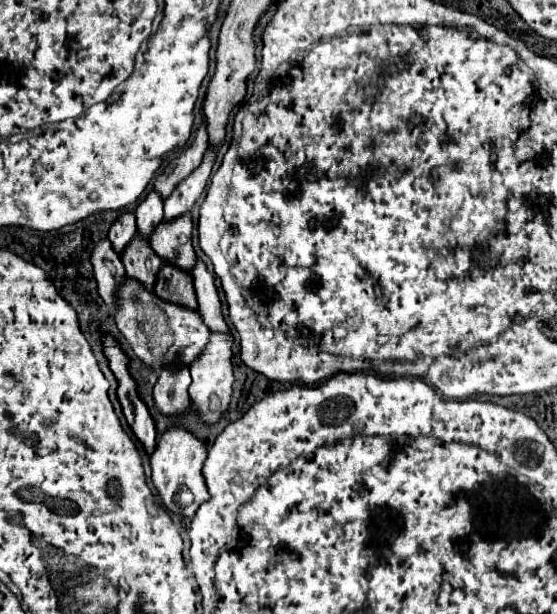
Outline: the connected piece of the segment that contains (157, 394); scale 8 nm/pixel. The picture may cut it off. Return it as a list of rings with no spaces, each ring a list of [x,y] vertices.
[[[169,366],[161,372],[155,388],[153,388],[153,398],[155,398],[155,408],[163,416],[181,416],[189,410],[189,394],[187,388],[191,384],[191,374],[183,366]]]

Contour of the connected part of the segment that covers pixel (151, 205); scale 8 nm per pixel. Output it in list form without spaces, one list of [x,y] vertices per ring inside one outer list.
[[[151,192],[137,208],[135,212],[137,218],[137,234],[141,238],[149,238],[153,228],[159,226],[159,222],[163,220],[163,200],[157,192]]]

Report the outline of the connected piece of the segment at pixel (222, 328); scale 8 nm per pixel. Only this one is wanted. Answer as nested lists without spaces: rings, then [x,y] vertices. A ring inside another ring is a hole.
[[[197,260],[197,266],[193,268],[193,280],[195,280],[195,292],[199,300],[199,312],[203,312],[203,322],[211,332],[219,334],[231,334],[229,326],[221,314],[221,302],[217,296],[217,288],[213,284],[213,276],[207,272],[205,264]]]

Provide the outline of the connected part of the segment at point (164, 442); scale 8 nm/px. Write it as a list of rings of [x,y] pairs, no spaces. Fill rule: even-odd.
[[[171,428],[163,436],[159,436],[157,448],[151,456],[151,470],[153,470],[151,480],[169,512],[193,518],[195,510],[201,506],[201,502],[205,502],[209,498],[205,478],[201,474],[205,458],[207,458],[205,444],[201,440],[197,440],[185,428]],[[185,494],[189,494],[187,500],[185,500]]]

